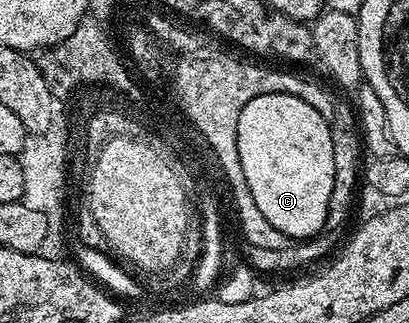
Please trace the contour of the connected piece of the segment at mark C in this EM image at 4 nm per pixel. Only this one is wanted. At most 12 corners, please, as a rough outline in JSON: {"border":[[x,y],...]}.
{"border":[[292,94],[241,108],[237,152],[261,216],[324,229],[330,130]]}

